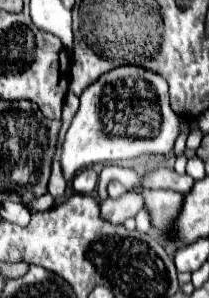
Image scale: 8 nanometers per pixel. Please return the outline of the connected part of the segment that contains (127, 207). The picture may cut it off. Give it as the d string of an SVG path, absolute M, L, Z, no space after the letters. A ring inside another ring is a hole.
M131 190L117 200L107 198L105 204L101 206L101 218L111 224L123 224L127 218L133 218L141 208L143 208L143 200L139 198L139 194Z

